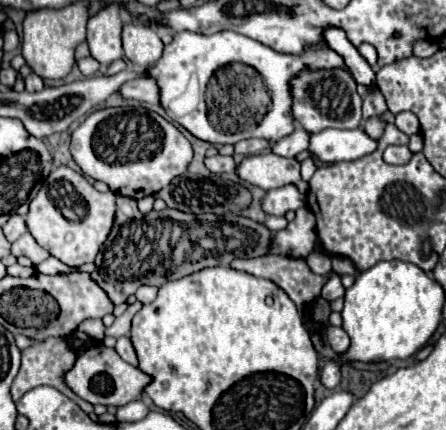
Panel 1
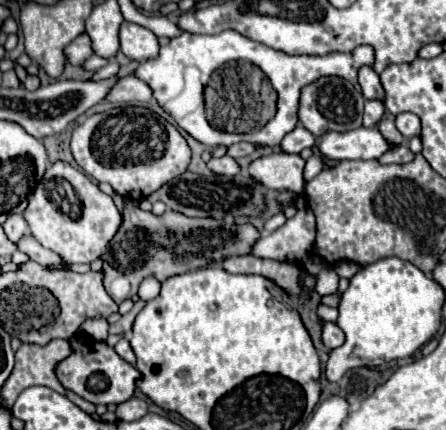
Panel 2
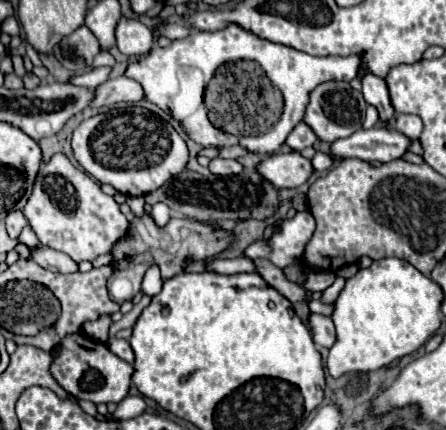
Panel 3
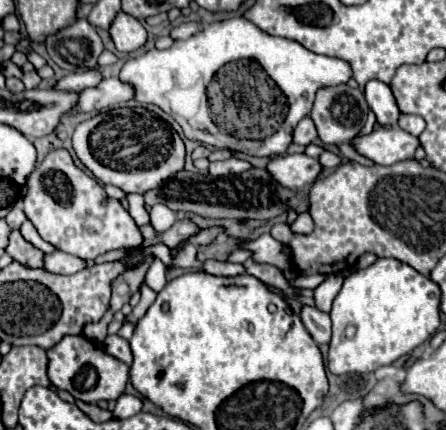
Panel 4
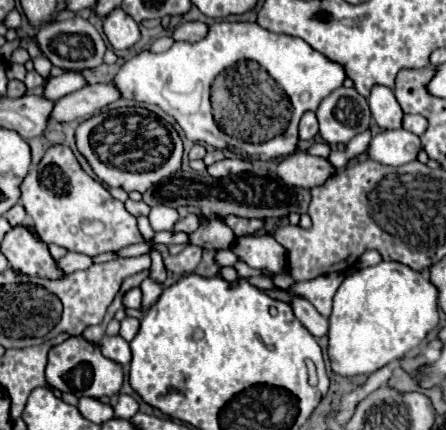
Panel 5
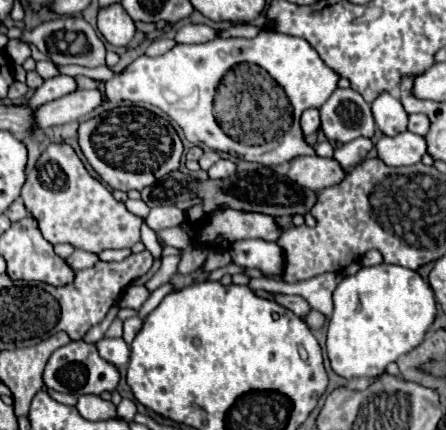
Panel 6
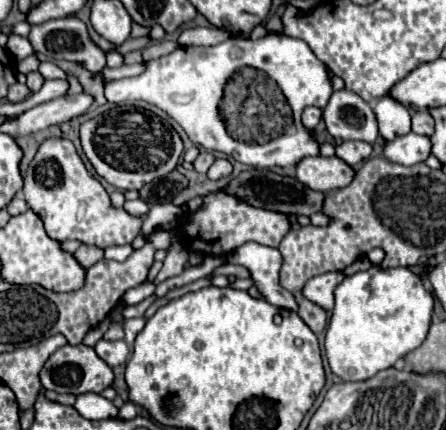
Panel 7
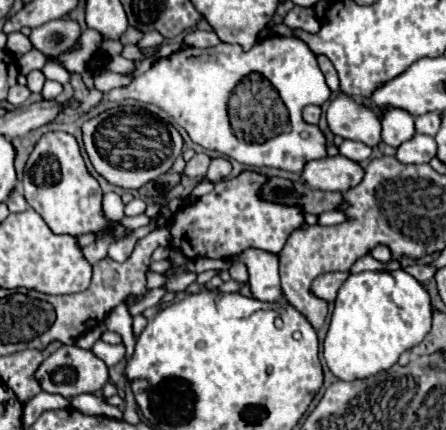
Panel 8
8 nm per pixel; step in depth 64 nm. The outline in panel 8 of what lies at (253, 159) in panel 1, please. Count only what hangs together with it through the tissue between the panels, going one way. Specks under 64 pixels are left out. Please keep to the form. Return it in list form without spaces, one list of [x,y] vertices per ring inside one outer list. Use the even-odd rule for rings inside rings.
[[[326,156],[320,160],[306,162],[300,176],[308,186],[316,190],[344,192],[360,182],[364,170],[360,168],[360,164],[352,164],[352,160],[344,156],[334,156],[334,158]]]

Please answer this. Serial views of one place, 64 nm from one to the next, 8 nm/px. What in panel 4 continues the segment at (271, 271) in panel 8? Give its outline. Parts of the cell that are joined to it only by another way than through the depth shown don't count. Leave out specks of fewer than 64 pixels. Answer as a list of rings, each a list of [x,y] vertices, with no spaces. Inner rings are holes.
[[[265,233],[254,240],[254,242],[246,242],[244,248],[252,250],[254,260],[258,262],[266,262],[266,264],[274,264],[276,268],[283,272],[290,267],[288,256],[282,252],[282,244],[278,240],[274,240],[270,233]],[[304,306],[300,312],[300,318],[306,326],[306,330],[310,332],[310,336],[318,342],[318,344],[328,344],[332,338],[332,324],[330,324],[330,316],[318,308],[310,308]]]

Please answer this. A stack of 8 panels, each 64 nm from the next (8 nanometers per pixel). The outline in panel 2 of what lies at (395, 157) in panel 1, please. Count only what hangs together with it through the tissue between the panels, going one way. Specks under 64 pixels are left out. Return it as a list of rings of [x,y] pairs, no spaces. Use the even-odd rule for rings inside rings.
[[[406,144],[402,146],[392,146],[388,148],[382,156],[380,156],[380,162],[382,164],[406,164],[414,158],[414,154],[410,152],[410,148]]]

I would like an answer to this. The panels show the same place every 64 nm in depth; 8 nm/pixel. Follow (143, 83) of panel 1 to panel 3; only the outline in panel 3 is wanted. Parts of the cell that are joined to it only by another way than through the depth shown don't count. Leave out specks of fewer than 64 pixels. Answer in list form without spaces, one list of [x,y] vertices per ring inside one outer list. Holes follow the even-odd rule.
[[[120,76],[120,78],[110,78],[96,88],[96,100],[92,100],[92,106],[102,108],[116,102],[138,102],[142,98],[144,98],[144,88],[136,80]]]

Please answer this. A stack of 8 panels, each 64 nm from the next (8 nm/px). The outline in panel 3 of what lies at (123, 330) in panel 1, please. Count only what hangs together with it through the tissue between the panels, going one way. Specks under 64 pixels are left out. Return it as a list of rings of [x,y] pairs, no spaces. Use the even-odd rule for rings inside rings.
[[[142,296],[142,300],[140,300],[138,304],[134,304],[134,308],[132,308],[128,314],[124,314],[120,322],[112,324],[112,334],[116,334],[116,332],[118,332],[118,330],[122,330],[122,328],[132,328],[132,326],[134,326],[134,322],[138,320],[140,312],[142,312],[148,304],[150,304],[150,296]]]

